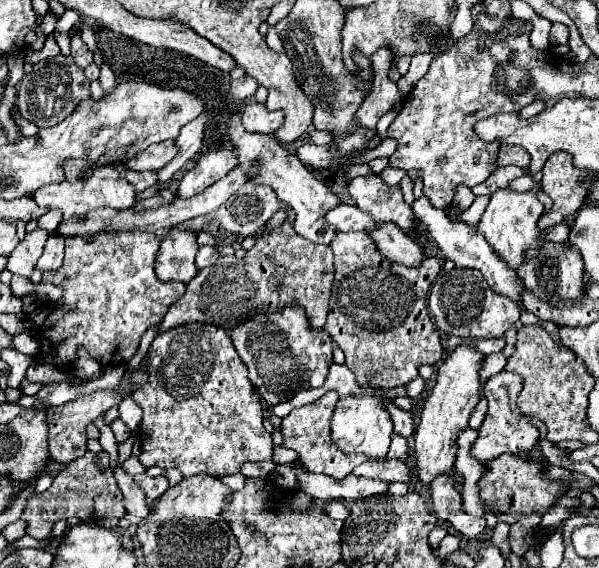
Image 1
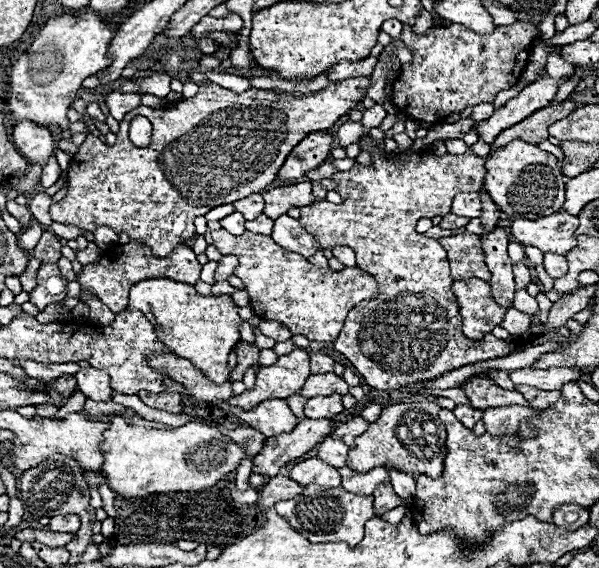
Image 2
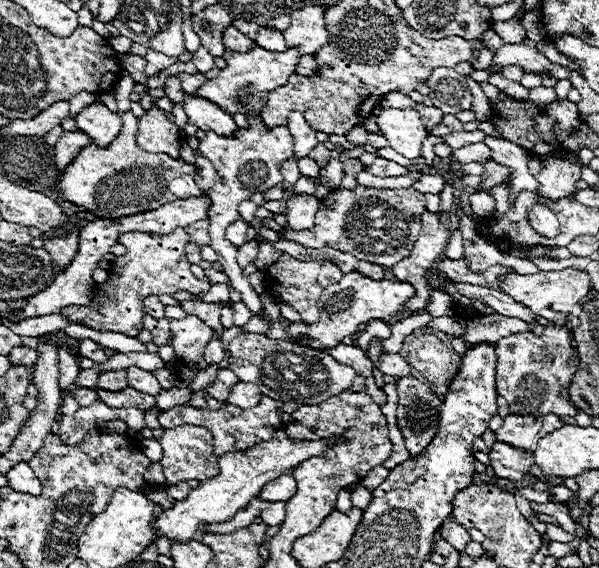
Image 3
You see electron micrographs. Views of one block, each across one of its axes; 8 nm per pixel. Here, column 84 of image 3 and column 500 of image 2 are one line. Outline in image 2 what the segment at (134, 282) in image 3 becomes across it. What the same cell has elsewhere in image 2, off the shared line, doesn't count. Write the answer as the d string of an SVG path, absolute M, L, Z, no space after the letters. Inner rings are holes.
M454 280L452 292L458 300L462 316L462 332L470 340L482 340L484 334L490 334L496 326L502 324L508 308L500 308L492 298L490 286L482 280ZM468 302L472 308L468 308Z

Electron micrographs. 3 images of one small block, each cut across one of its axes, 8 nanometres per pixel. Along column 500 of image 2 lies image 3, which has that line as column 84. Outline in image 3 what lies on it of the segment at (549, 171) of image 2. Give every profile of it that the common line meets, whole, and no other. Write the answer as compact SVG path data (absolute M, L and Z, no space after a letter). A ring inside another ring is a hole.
M128 110L120 112L124 128L112 144L100 148L96 144L84 146L80 154L66 166L62 174L54 180L54 192L64 202L70 202L86 212L92 212L96 218L122 218L134 216L138 212L156 210L164 204L170 204L180 198L200 196L202 192L194 184L196 166L188 166L180 160L172 160L168 154L146 152L136 146L136 126L138 118Z

